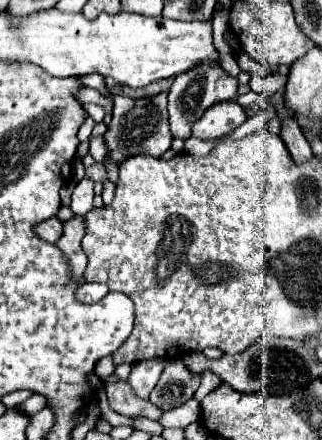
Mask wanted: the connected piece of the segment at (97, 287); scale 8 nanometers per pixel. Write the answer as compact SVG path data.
M83 283L75 291L75 297L77 297L77 301L83 301L83 303L97 303L107 295L107 291L109 289L101 283Z

